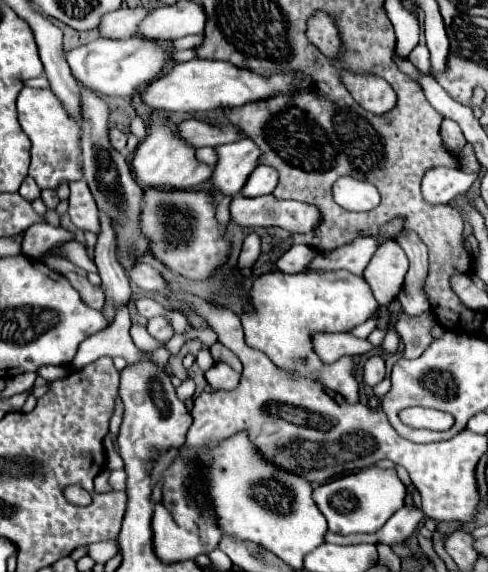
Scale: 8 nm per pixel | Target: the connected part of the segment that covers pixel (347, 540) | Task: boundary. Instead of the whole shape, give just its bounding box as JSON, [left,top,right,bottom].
[325,506,423,544]

